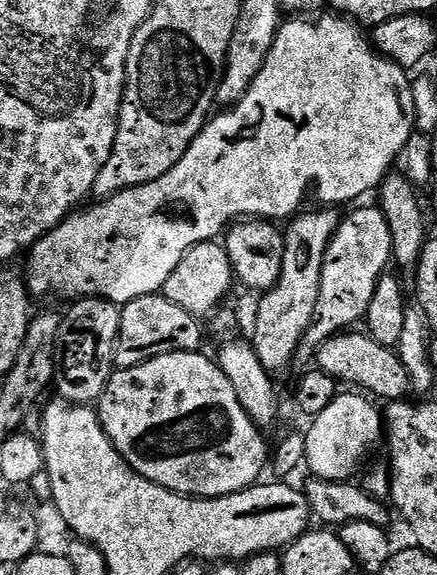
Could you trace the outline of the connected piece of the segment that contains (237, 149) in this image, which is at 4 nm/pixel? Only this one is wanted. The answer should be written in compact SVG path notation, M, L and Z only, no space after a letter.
M299 16L294 20L284 21L280 25L279 32L275 35L273 48L267 53L265 64L261 68L261 72L257 72L257 76L252 80L251 87L245 92L243 99L236 102L234 106L219 112L223 114L217 115L218 113L216 113L204 126L203 131L191 141L191 147L187 149L185 156L181 156L179 163L168 174L152 182L147 182L143 186L131 186L127 190L118 190L110 198L96 201L96 206L88 205L83 208L88 208L88 210L80 209L78 212L72 212L59 225L52 228L49 233L44 234L42 238L38 238L26 255L26 258L28 258L25 281L28 291L32 295L64 294L65 297L71 298L70 300L104 298L105 301L116 304L132 302L141 296L160 293L165 280L169 280L169 276L173 276L173 268L177 268L177 264L181 264L185 252L189 252L194 246L202 242L218 239L236 220L246 220L248 218L260 220L280 220L279 218L283 218L282 220L290 220L304 209L303 201L306 200L307 193L310 190L323 201L320 202L323 204L351 202L354 198L369 193L371 189L374 191L389 174L392 169L390 166L394 162L396 165L397 159L402 155L403 149L413 133L412 119L409 114L407 116L406 112L403 111L405 108L408 109L409 106L408 71L376 52L372 43L368 39L367 42L363 39L362 32L364 33L364 31L354 21L343 16L323 17L319 16L314 20L308 20L306 17Z

